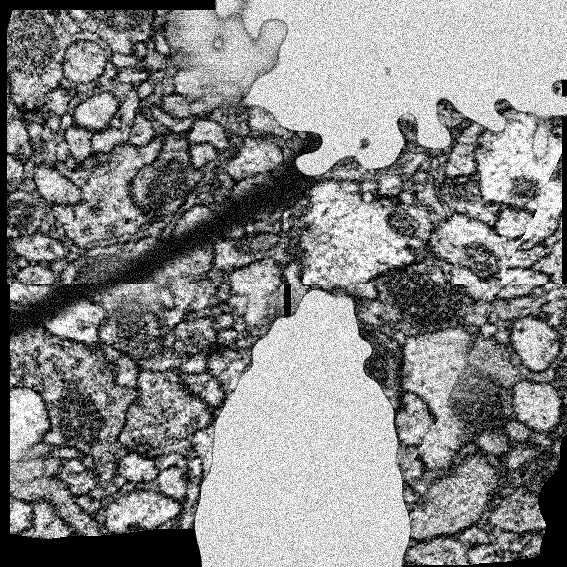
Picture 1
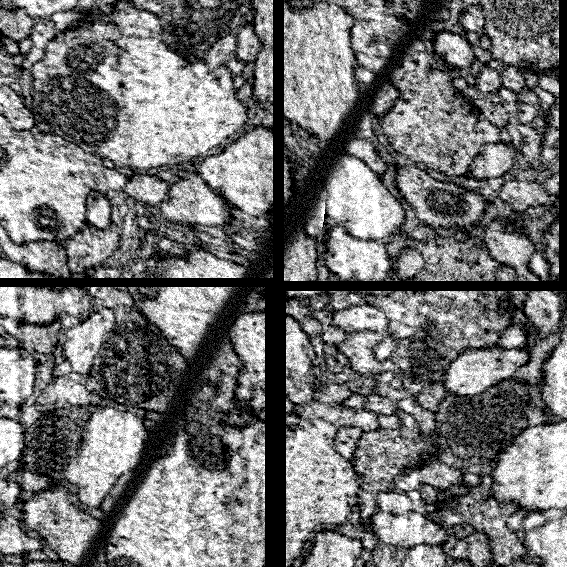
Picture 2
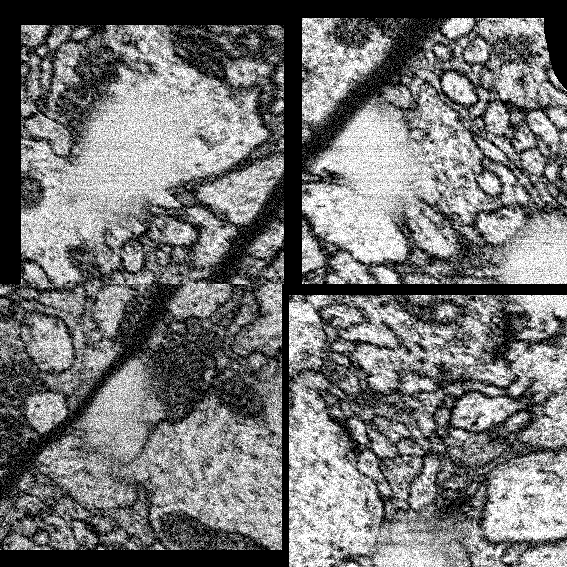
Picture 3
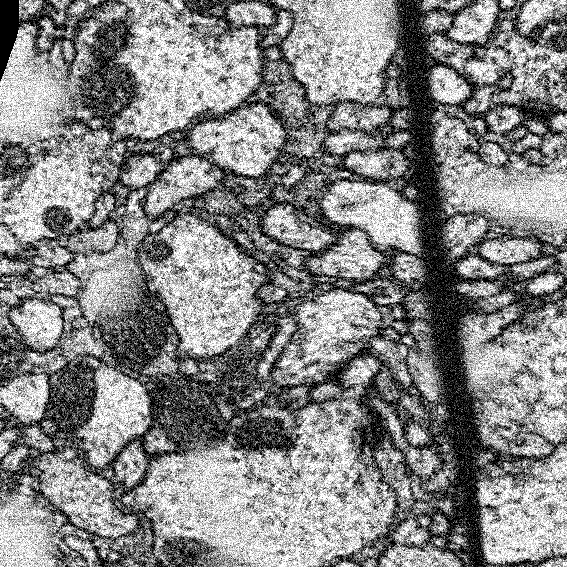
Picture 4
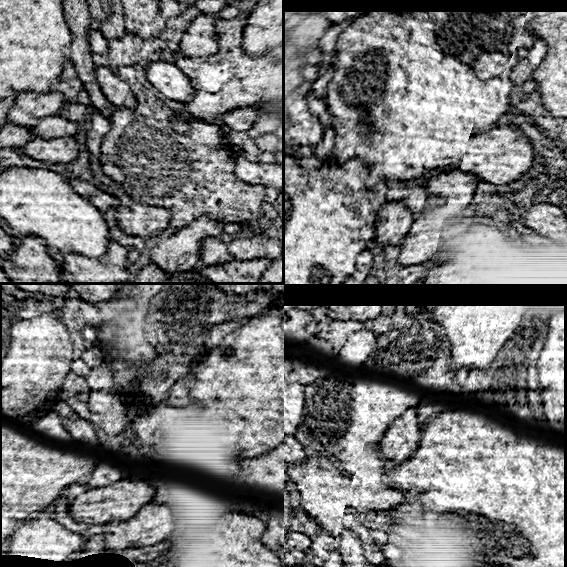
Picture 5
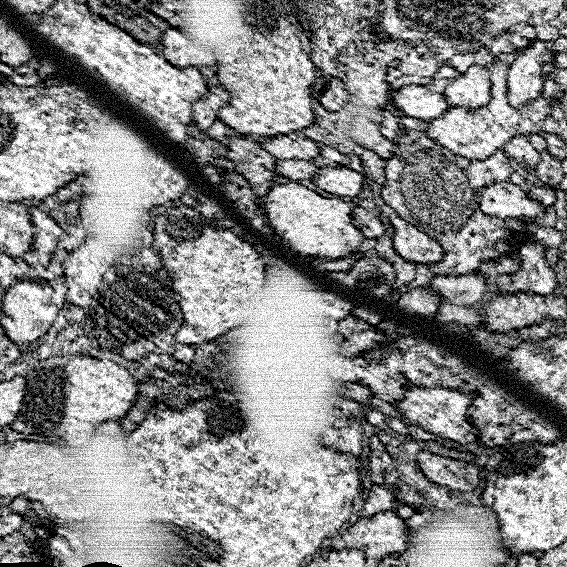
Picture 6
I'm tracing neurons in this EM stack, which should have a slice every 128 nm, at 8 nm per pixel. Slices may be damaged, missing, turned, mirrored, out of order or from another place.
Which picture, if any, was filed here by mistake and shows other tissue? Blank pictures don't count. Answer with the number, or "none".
none

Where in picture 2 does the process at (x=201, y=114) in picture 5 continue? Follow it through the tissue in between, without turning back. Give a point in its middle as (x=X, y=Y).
(x=525, y=0)

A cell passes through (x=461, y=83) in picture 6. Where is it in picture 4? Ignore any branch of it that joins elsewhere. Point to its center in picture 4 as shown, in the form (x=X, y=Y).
(x=473, y=24)

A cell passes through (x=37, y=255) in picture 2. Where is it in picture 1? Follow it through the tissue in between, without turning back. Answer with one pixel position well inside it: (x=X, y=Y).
(x=512, y=223)

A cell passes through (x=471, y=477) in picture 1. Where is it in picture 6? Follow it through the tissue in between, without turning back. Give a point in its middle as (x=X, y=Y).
(x=37, y=469)

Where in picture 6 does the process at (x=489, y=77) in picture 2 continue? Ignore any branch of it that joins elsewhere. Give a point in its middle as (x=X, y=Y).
(x=522, y=151)

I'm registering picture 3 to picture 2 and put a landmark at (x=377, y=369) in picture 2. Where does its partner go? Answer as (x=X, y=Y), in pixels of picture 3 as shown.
(x=391, y=386)

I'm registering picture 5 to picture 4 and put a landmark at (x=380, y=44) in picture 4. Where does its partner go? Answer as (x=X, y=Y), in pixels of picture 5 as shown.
(x=63, y=34)

